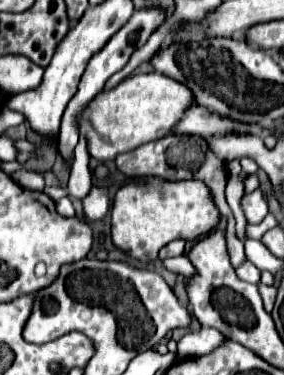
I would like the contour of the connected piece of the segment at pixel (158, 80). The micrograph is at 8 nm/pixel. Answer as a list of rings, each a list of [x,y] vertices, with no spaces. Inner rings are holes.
[[[159,72],[135,74],[93,98],[91,106],[79,114],[79,138],[85,138],[91,158],[111,162],[121,152],[129,152],[141,144],[167,136],[191,102],[193,96],[189,88],[171,78]]]

